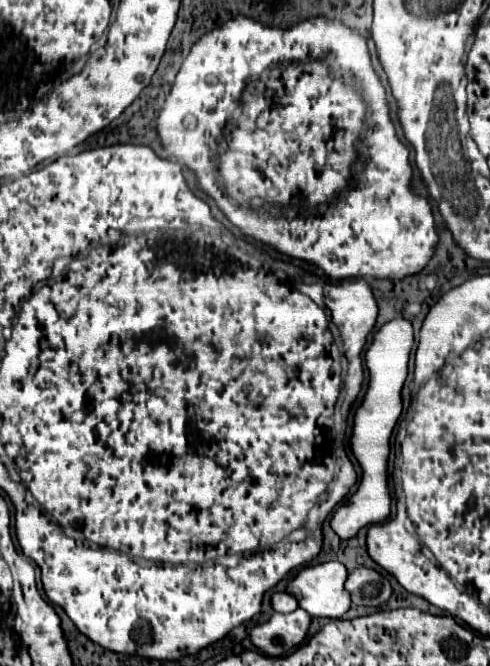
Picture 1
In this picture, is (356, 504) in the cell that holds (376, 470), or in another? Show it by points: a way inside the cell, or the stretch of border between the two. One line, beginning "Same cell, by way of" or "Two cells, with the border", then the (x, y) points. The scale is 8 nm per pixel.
Same cell, by way of (369, 488)

